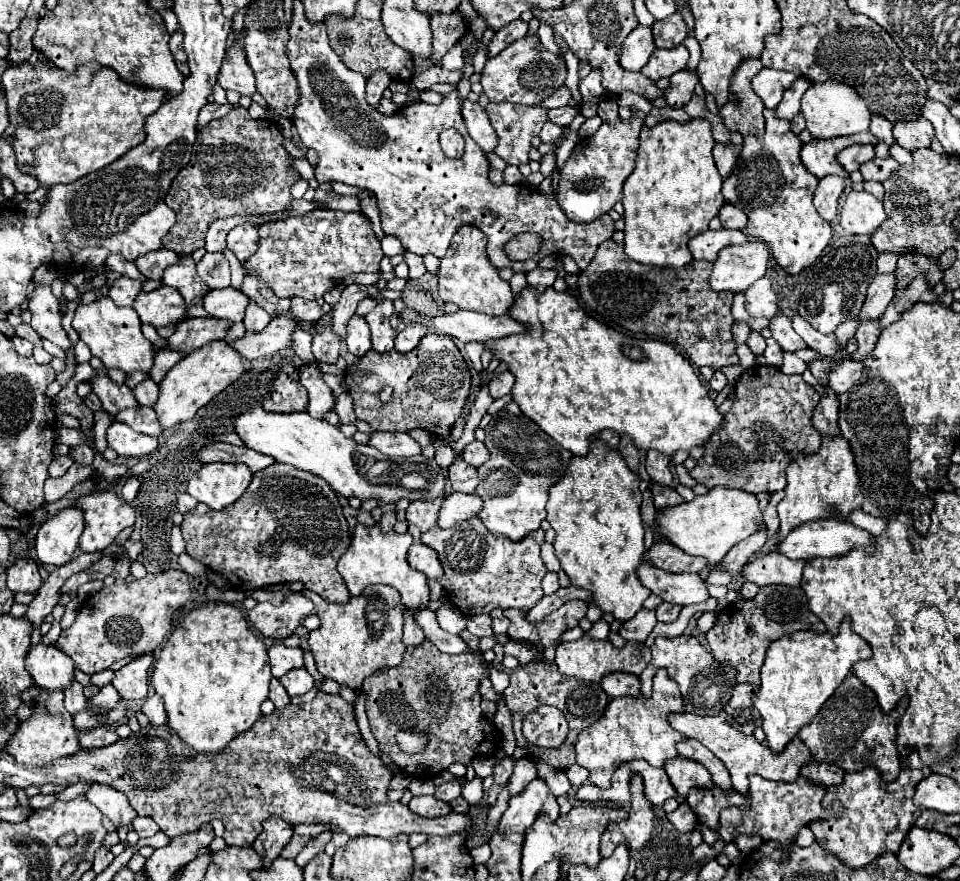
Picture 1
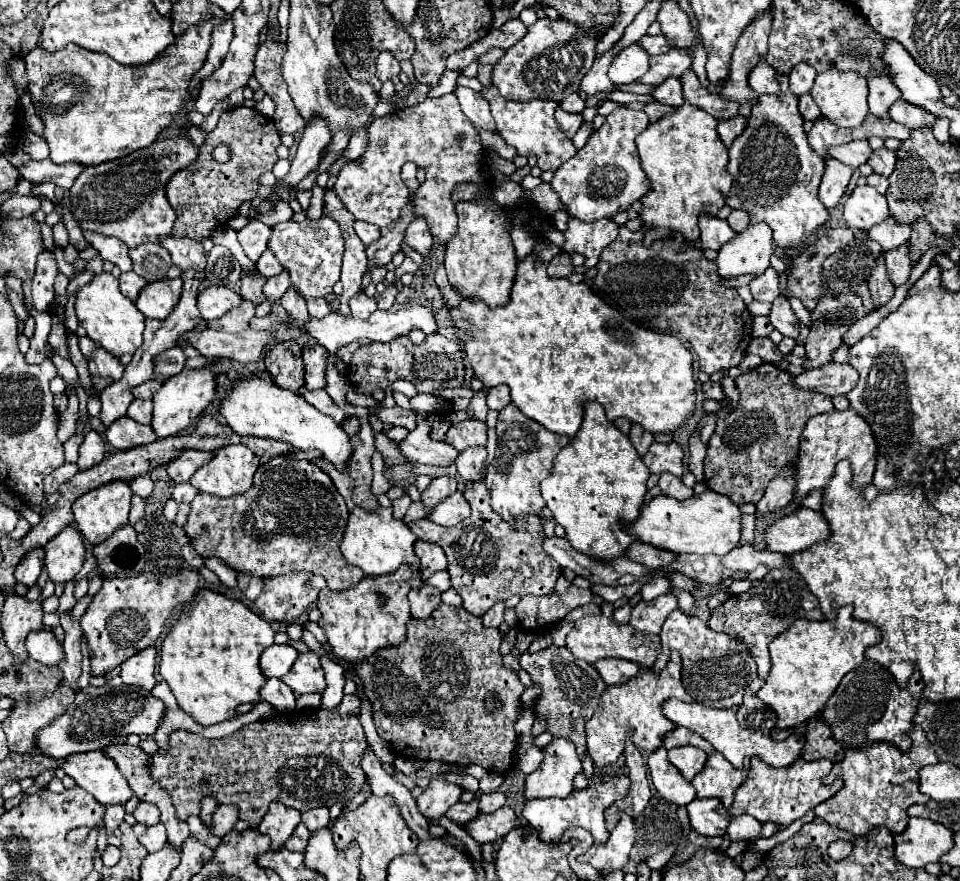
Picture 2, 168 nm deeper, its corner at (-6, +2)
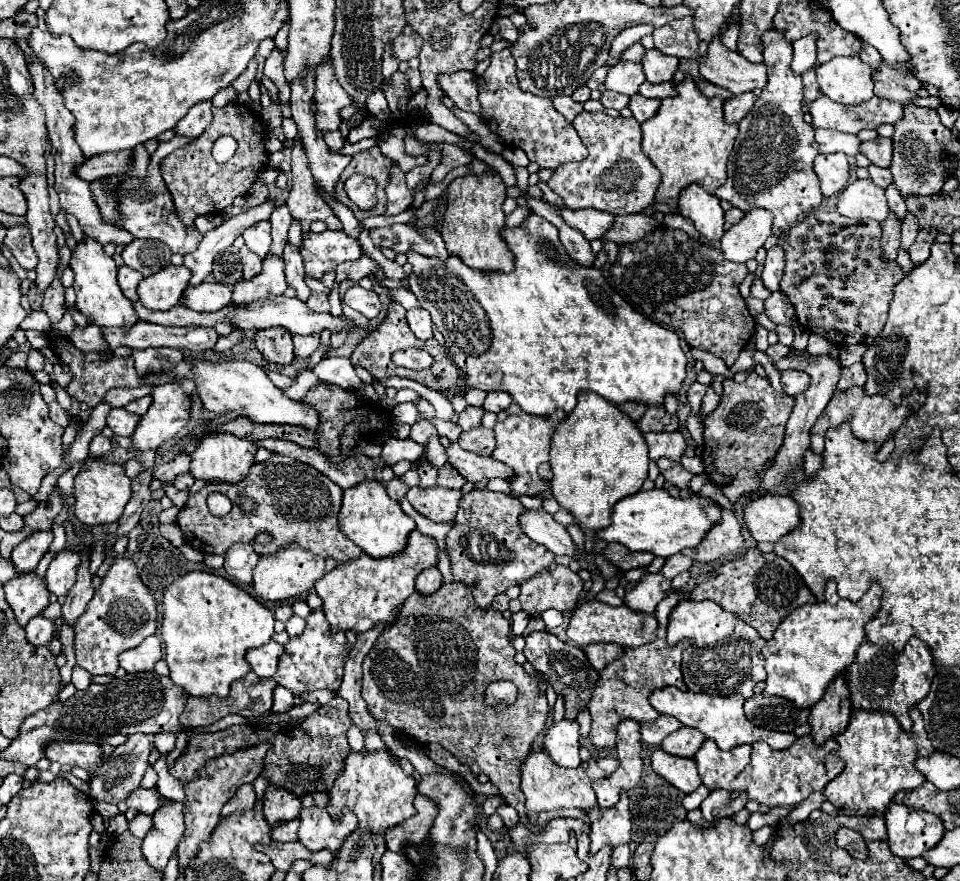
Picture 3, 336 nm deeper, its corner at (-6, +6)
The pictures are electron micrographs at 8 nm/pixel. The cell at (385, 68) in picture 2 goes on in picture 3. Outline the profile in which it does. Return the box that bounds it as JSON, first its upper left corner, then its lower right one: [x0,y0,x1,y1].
[394,33,422,61]

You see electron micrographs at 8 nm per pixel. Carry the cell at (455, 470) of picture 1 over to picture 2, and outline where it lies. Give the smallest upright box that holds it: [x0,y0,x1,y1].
[456,447,486,481]

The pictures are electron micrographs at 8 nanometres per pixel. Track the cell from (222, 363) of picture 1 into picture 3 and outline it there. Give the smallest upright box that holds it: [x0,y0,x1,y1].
[130,385,190,451]

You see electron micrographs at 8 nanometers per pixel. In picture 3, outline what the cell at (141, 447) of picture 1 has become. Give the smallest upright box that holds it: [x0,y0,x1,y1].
[108,409,140,437]

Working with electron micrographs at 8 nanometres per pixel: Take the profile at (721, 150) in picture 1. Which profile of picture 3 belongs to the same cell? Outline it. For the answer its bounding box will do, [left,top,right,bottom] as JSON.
[724,93,756,123]

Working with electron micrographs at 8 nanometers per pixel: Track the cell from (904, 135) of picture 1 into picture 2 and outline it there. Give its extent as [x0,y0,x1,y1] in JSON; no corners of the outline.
[890,99,936,129]

